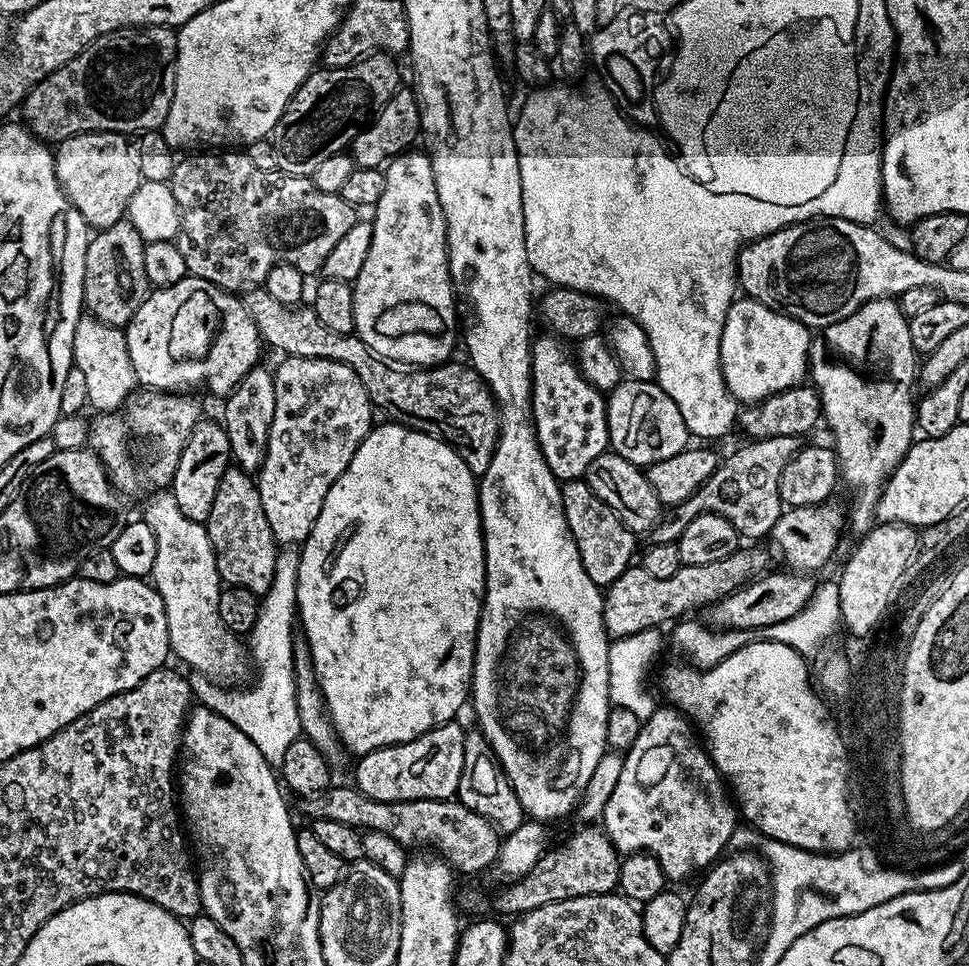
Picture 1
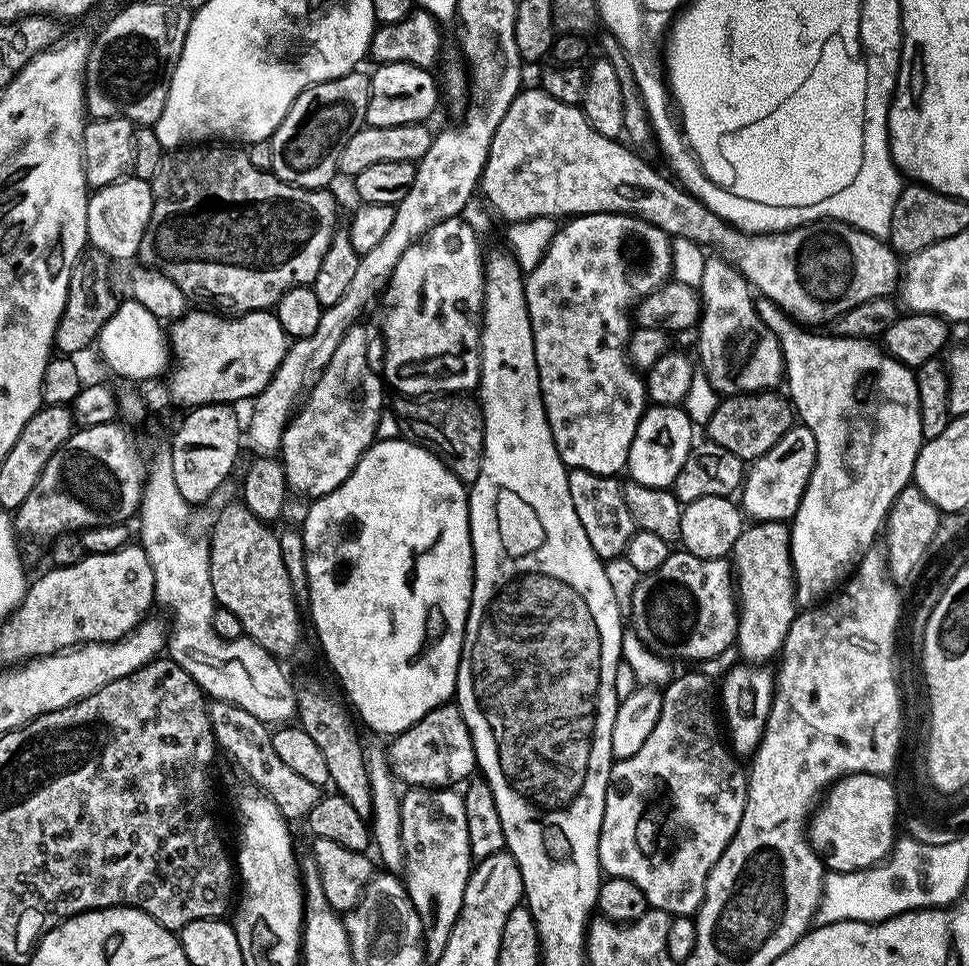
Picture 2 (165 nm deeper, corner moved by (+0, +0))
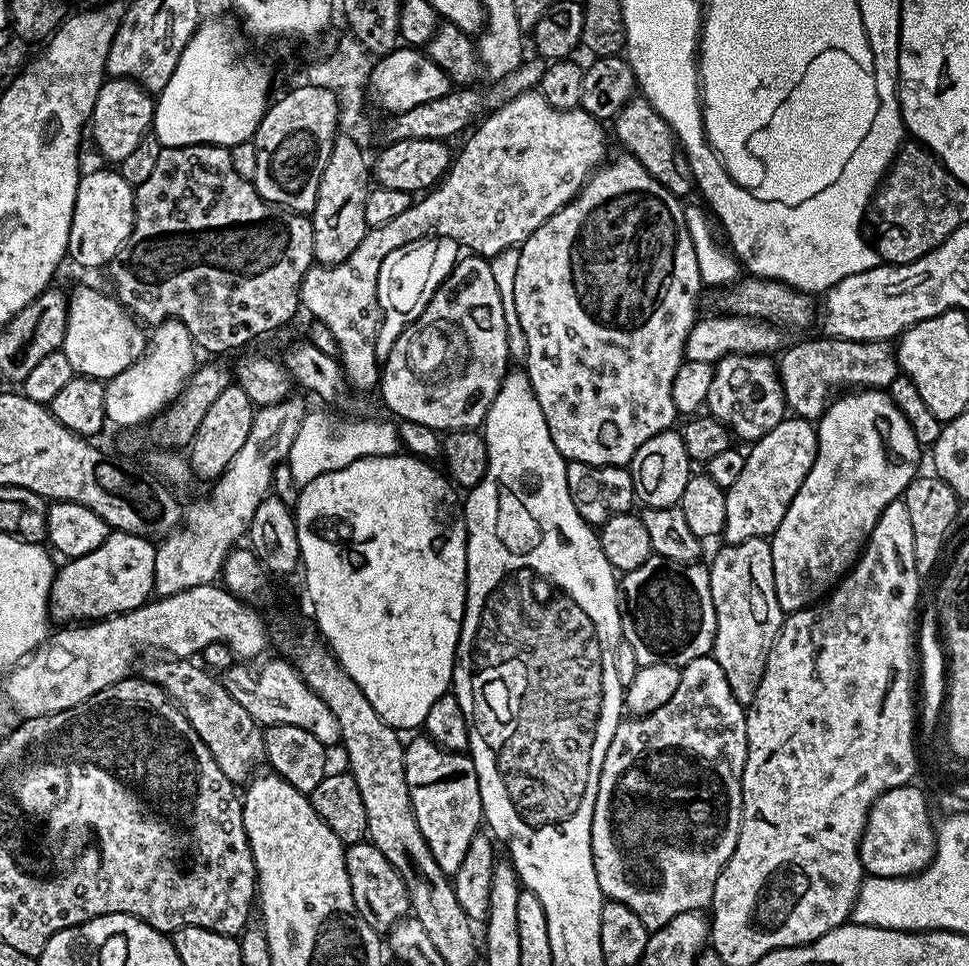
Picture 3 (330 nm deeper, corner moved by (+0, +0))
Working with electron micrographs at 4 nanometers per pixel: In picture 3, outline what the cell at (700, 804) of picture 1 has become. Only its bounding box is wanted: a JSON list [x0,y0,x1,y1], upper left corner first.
[592,654,748,930]

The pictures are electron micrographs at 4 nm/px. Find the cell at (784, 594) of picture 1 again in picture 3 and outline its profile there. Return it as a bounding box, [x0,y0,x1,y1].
[618,555,716,667]

